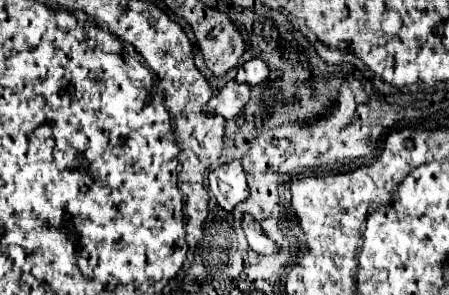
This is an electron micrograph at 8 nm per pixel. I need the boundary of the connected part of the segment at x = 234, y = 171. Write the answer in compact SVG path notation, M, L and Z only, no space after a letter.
M230 161L210 171L210 191L226 211L232 211L234 205L244 201L248 197L248 185L240 161Z

